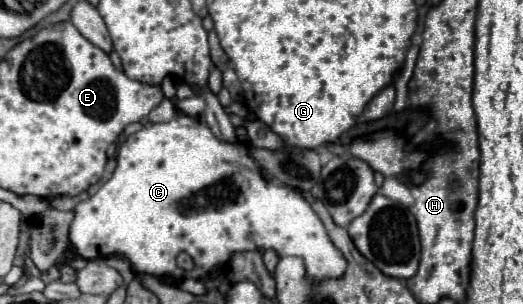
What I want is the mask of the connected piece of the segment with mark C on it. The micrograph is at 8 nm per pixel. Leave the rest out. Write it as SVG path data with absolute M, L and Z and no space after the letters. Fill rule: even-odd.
M178 113L168 123L145 125L138 133L126 137L118 151L118 165L112 179L106 181L90 199L80 201L74 207L70 243L74 251L88 261L122 255L136 267L138 273L154 277L206 277L210 271L222 267L232 253L252 251L258 247L274 249L280 257L302 257L308 277L314 281L340 277L346 271L342 253L332 245L320 217L300 193L290 187L264 181L256 161L248 155L244 145L218 141L202 119L188 117L184 113ZM182 251L194 259L192 271L182 271L176 265L176 255Z

